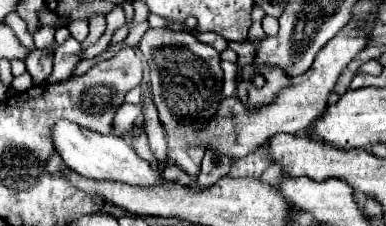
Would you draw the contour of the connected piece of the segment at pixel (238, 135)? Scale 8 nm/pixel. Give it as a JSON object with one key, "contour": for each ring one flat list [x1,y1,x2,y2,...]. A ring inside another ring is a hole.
{"contour":[[354,22,346,24,318,52,310,70,304,72,302,76,292,78,292,84,276,98,274,104,250,112,242,106,242,102,238,98,224,98,218,108,218,114,206,124,206,128,202,132,204,140,208,140,210,146,218,148,222,154,228,154,232,158,242,158,242,156,256,152,260,146,264,146,264,142,268,142,270,136,274,136,278,132,286,132,286,134,304,132,306,126,310,126,310,122,314,122,314,118,318,118,318,114,322,114,324,106,330,100,332,88,334,88,340,72,366,46,368,46,368,42,366,42,366,32,362,32,362,24,358,24,358,28]]}

